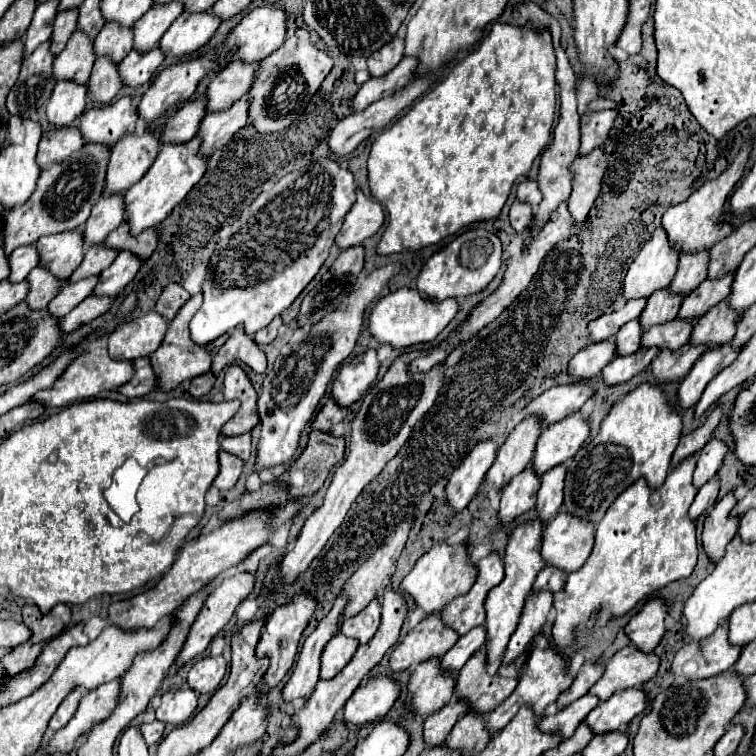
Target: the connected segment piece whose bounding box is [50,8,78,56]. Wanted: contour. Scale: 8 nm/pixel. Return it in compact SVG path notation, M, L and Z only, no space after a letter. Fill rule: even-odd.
M76 8L74 10L66 10L66 12L62 12L62 14L56 16L54 30L52 30L52 38L50 38L50 50L56 56L64 50L68 38L76 30L76 18L78 18L78 10Z

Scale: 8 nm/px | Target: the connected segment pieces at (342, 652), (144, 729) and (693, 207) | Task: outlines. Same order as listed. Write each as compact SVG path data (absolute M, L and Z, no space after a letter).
M336 632L336 636L326 644L322 652L322 666L320 666L320 678L328 680L334 678L354 656L358 648L358 642L344 636L342 632Z
M154 720L150 724L142 724L140 732L142 732L146 744L154 744L154 742L162 740L162 736L164 736L164 724L158 722L158 720Z
M746 142L742 146L740 154L732 160L730 168L724 174L720 174L714 180L704 182L702 188L698 188L686 202L676 204L676 206L672 206L672 208L668 208L664 212L664 216L662 216L662 228L666 230L668 242L672 244L672 248L678 254L710 250L714 244L718 244L722 238L726 238L732 232L730 222L724 220L724 202L730 196L734 184L740 180L740 176L744 172L744 166L746 166L746 160L748 160L748 154L750 154L750 142Z

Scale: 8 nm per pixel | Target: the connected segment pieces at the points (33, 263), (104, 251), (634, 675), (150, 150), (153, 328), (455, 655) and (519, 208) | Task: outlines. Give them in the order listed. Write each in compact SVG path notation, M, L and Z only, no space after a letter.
M34 246L16 248L16 250L8 256L8 264L10 264L10 276L8 276L8 280L12 280L12 284L14 284L14 282L22 282L22 280L28 276L28 272L38 266L36 248L34 248Z
M104 244L86 248L84 260L72 272L72 276L68 278L68 284L74 284L74 282L78 282L82 278L88 278L88 276L100 276L104 272L104 268L108 268L112 264L114 258L116 258L116 252L114 250L108 250Z
M626 646L606 662L602 678L588 690L588 694L604 702L614 692L636 688L648 682L658 672L658 666L660 662L656 654L644 654L634 646Z
M146 130L144 136L130 134L116 142L110 152L104 194L124 194L128 188L132 188L152 166L158 150L158 136L154 136L150 130Z
M148 312L118 326L108 338L108 354L114 360L134 360L156 352L168 330L168 320L158 312Z
M478 626L478 628L470 630L468 634L460 636L458 642L454 644L454 648L448 650L446 656L442 658L442 664L440 664L442 672L446 672L446 674L460 672L460 668L470 660L470 656L484 646L484 640L486 640L484 626Z
M514 202L512 204L512 208L510 208L510 224L512 224L512 228L518 232L518 234L522 234L528 226L530 226L530 222L532 222L532 206L530 204L524 204L524 202Z

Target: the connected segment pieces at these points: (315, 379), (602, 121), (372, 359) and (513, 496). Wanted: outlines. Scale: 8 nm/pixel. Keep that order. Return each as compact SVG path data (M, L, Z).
M400 262L376 268L360 282L360 286L354 292L350 292L346 308L336 308L334 312L324 316L324 320L308 326L304 330L302 340L294 342L286 354L280 354L276 358L272 372L264 378L262 392L258 398L262 432L258 442L254 474L258 474L260 468L288 466L296 458L302 432L306 430L314 412L318 410L318 404L330 386L336 368L352 354L360 338L360 332L364 328L366 308L382 294L388 282L400 274L400 268L402 268Z
M604 110L604 112L586 112L582 114L582 146L580 154L588 154L594 148L602 146L612 130L612 124L616 120L616 110Z
M366 350L352 358L352 362L344 364L338 376L332 382L332 398L348 408L356 400L360 400L370 386L376 382L376 374L380 370L380 362L376 358L376 350Z
M532 468L518 474L504 490L500 498L500 510L498 520L502 526L510 526L518 516L522 516L526 510L530 510L536 502L536 492L540 488L540 478Z

